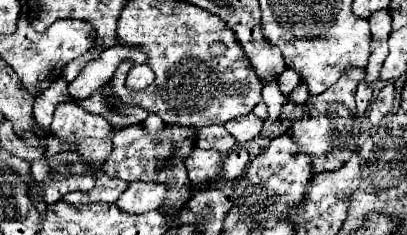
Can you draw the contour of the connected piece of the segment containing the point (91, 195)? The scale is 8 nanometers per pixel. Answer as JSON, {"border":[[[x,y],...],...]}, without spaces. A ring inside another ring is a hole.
{"border":[[[100,175],[96,179],[96,185],[92,191],[78,191],[78,193],[68,193],[64,195],[64,201],[66,203],[72,203],[72,205],[78,205],[78,203],[96,203],[96,201],[106,201],[106,203],[114,203],[120,193],[124,191],[124,187],[128,187],[126,181],[122,179],[112,179],[112,177],[106,177],[106,175]]]}

